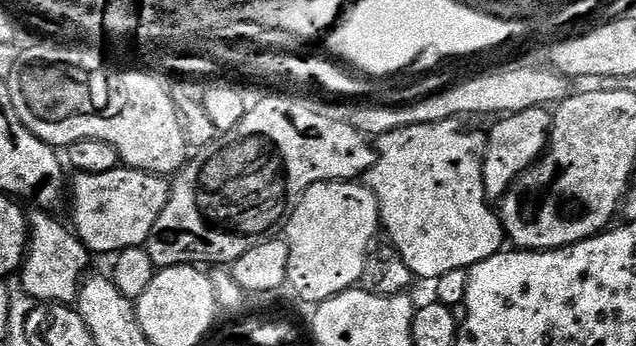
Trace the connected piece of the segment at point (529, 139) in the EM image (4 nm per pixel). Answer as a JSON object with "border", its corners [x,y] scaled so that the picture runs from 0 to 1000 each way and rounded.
{"border":[[[862,312],[824,315],[814,327],[789,335],[775,376],[767,376],[763,410],[763,468],[759,471],[759,540],[770,575],[792,569],[807,520],[827,500],[844,465],[851,462],[863,416],[866,327]]]}

